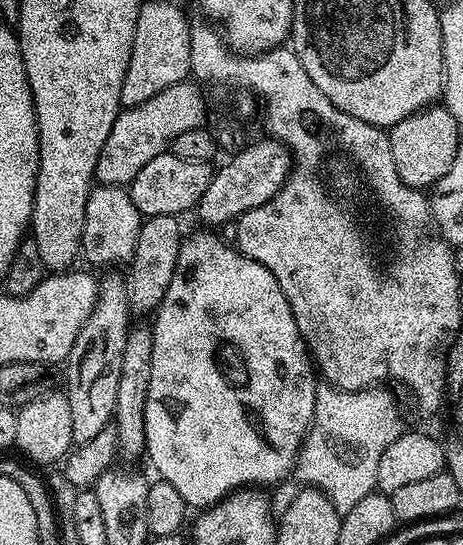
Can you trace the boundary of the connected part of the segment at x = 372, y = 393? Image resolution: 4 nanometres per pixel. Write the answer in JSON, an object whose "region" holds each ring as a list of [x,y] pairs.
{"region":[[[329,385],[319,386],[316,390],[314,416],[306,438],[302,440],[292,475],[302,482],[303,488],[314,487],[323,491],[328,501],[332,501],[332,505],[340,513],[352,509],[352,505],[364,501],[364,497],[375,494],[378,486],[376,469],[380,465],[380,456],[384,454],[384,449],[388,449],[388,445],[392,445],[392,441],[396,441],[396,437],[403,433],[402,411],[390,391],[393,390],[382,385],[367,387],[364,391],[342,391],[339,387]]]}

